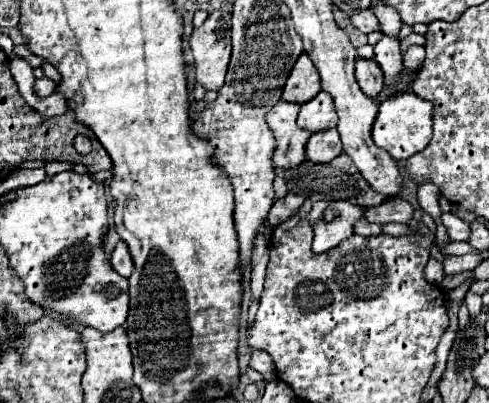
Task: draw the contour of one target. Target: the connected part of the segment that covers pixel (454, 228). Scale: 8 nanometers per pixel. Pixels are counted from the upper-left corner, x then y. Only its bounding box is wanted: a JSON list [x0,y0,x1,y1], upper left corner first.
[440,212,468,242]

